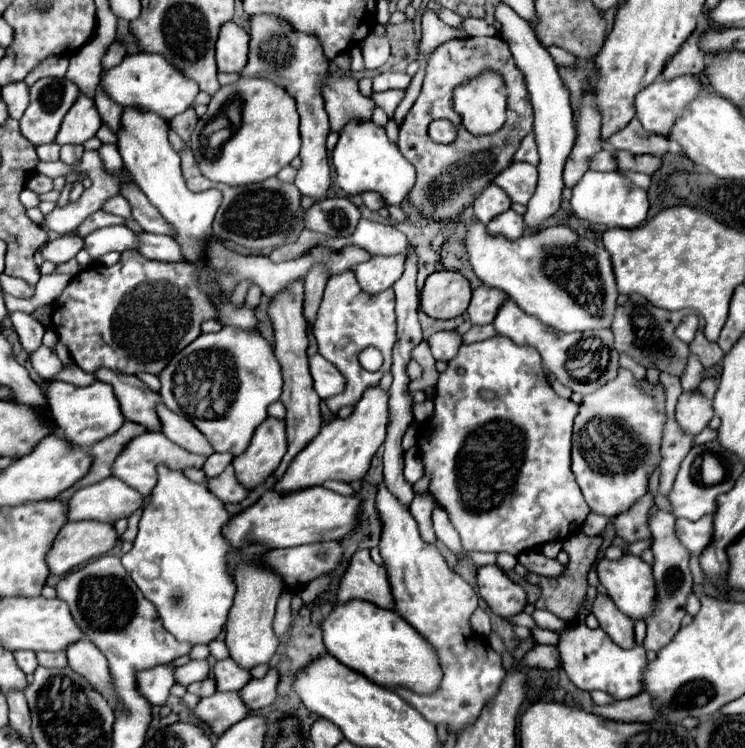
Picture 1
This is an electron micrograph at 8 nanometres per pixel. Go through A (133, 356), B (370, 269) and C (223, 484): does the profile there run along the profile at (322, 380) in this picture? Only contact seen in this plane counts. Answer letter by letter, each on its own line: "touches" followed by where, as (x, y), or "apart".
A: apart
B: apart
C: apart

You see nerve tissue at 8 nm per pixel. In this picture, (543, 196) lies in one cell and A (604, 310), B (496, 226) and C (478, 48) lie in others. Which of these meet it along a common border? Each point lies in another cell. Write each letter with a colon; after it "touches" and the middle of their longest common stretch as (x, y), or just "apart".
A: touches (534, 231)
B: touches (524, 224)
C: touches (523, 79)

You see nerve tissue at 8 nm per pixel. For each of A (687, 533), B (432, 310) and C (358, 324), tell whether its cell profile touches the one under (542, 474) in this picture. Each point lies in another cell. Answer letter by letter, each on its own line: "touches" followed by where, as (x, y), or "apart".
A: apart
B: apart
C: apart

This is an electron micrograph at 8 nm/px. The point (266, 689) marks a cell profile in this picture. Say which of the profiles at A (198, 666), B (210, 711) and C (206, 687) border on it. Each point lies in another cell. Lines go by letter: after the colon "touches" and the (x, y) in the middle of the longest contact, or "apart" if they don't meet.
A: apart
B: touches (243, 702)
C: apart

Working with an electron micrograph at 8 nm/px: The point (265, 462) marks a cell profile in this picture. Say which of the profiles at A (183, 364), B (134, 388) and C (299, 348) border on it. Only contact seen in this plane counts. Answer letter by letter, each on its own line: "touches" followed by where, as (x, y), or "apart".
A: touches (251, 438)
B: apart
C: touches (286, 446)

